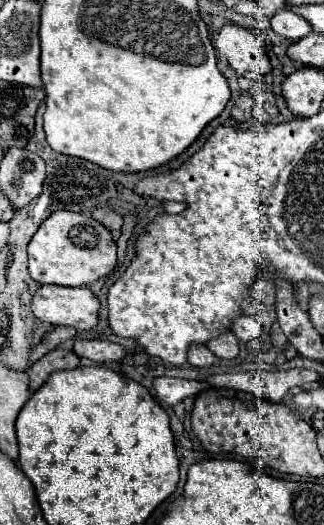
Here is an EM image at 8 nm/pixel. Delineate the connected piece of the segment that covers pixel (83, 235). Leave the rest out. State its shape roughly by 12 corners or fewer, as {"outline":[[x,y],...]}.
{"outline":[[59,210],[29,242],[39,284],[87,286],[117,266],[111,232]]}

